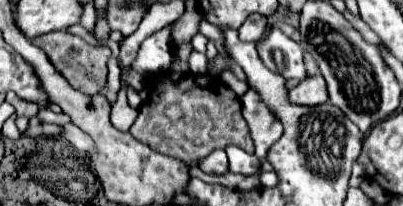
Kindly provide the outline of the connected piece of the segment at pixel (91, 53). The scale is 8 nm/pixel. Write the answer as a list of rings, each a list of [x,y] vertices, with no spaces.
[[[65,30],[37,36],[37,38],[33,38],[33,44],[37,48],[41,48],[49,56],[51,64],[57,68],[57,72],[61,72],[69,80],[69,84],[73,88],[77,88],[77,90],[81,90],[85,94],[97,94],[105,86],[105,80],[107,80],[107,60],[111,56],[109,48],[89,46],[79,36],[73,36],[73,34],[65,32]]]

